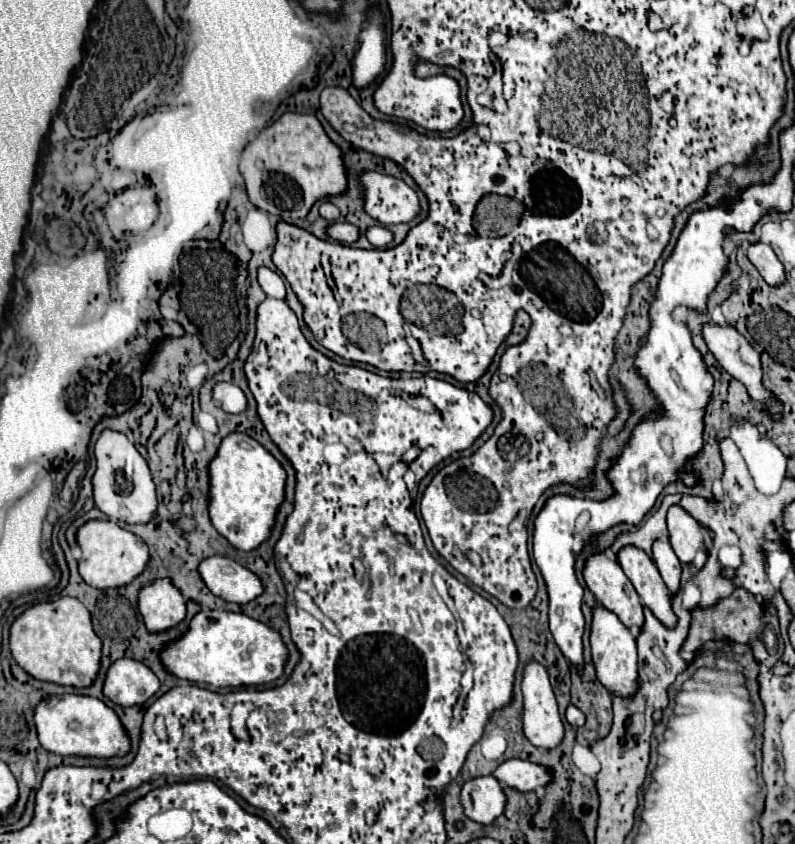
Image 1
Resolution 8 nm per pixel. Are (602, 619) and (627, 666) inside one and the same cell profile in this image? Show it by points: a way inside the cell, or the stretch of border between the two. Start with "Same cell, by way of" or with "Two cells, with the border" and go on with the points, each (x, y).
Same cell, by way of (625, 642)

